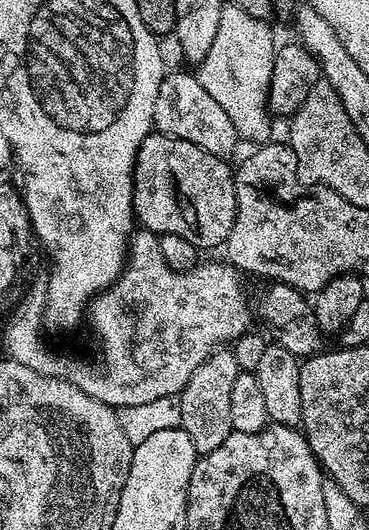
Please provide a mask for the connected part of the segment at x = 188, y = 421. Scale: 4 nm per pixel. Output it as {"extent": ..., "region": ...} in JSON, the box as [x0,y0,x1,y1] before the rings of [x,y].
{"extent":[178,347,241,455],"region":[[[220,347],[209,352],[207,359],[190,375],[190,383],[178,394],[182,419],[180,428],[190,435],[190,443],[194,443],[197,454],[203,455],[214,451],[214,447],[222,447],[226,439],[231,435],[230,423],[230,394],[234,388],[234,379],[238,379],[241,369],[235,358],[233,350],[228,347]]]}

